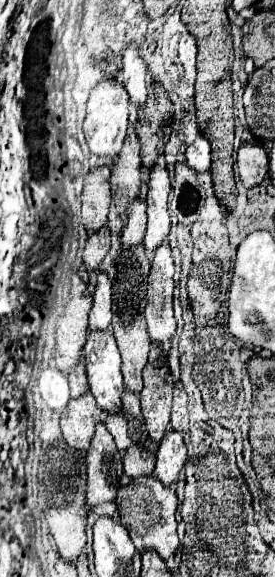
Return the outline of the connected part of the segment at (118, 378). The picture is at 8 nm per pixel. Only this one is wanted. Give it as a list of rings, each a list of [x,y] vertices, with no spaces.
[[[112,327],[108,331],[86,331],[86,345],[84,345],[84,363],[86,363],[86,375],[88,375],[88,385],[92,395],[98,401],[98,407],[106,413],[120,413],[122,409],[122,373],[120,373],[120,353],[112,335]]]

